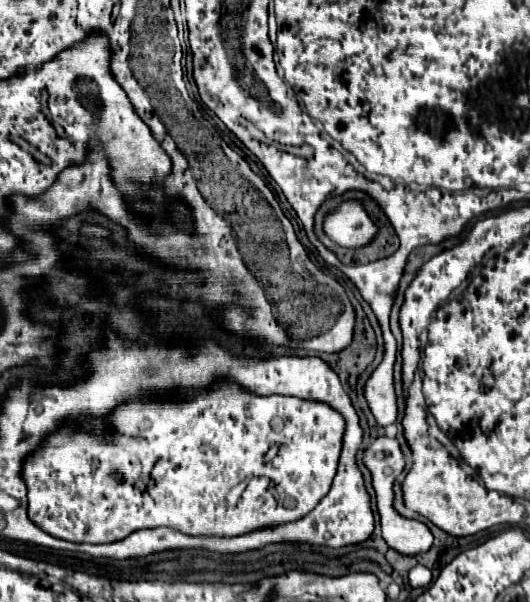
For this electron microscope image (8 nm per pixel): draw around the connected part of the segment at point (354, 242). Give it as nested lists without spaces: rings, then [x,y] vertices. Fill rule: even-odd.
[[[344,202],[326,216],[324,232],[344,248],[360,248],[374,238],[376,226],[358,202]]]

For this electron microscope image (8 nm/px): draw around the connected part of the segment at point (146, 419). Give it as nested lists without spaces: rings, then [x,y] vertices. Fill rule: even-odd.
[[[220,378],[218,382],[212,382],[208,388],[202,390],[180,390],[176,394],[158,394],[158,396],[150,396],[146,400],[142,398],[128,398],[126,402],[118,404],[112,412],[110,412],[110,420],[112,420],[112,432],[96,432],[96,428],[86,420],[84,424],[74,424],[74,422],[62,422],[58,424],[58,428],[50,434],[46,434],[38,448],[28,454],[22,462],[22,480],[28,488],[28,518],[40,526],[44,532],[56,536],[56,538],[64,538],[64,540],[72,540],[72,542],[92,542],[92,544],[104,544],[104,542],[116,542],[124,536],[128,536],[132,530],[140,530],[140,528],[152,528],[152,526],[172,526],[178,528],[180,532],[186,534],[218,534],[218,536],[238,536],[256,528],[264,528],[264,526],[272,526],[272,524],[282,524],[282,522],[292,522],[302,518],[304,514],[308,514],[330,490],[332,478],[336,476],[336,468],[338,468],[338,458],[340,458],[340,450],[342,450],[342,438],[344,438],[344,426],[346,420],[344,416],[334,410],[332,406],[318,402],[318,400],[302,400],[296,396],[282,396],[282,394],[270,394],[270,396],[260,396],[260,394],[252,394],[248,388],[230,382],[228,378]],[[274,418],[282,420],[282,430],[272,430],[272,420]],[[272,444],[278,444],[278,462],[268,464],[266,462],[266,452],[270,450]],[[254,476],[264,476],[264,486],[262,488],[244,488],[240,500],[230,506],[228,504],[228,492],[238,486],[244,480],[252,480]]]

